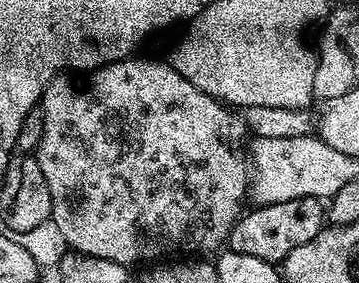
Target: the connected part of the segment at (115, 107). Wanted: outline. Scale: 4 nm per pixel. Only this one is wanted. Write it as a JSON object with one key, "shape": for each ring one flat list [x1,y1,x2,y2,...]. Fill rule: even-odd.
{"shape":[[132,55,126,57,124,61,114,61,108,65,102,65,99,69,92,69,82,75,60,75,54,77,43,92,41,108,45,115,45,131,41,135,41,143,37,150,41,175,45,175,45,183,49,183,49,195,51,196,51,219,57,223,58,230,61,231,68,246,75,253,82,256,89,256,87,250,87,181,89,185,111,185,113,193,125,193,121,199,129,199,127,209,131,207,131,231,135,233,135,221,137,221,137,233,145,233,145,237,131,237,127,239,129,247,123,251,123,259,129,259,129,267,135,267,140,261,154,262,158,253,163,253,166,249,171,249,186,233,191,233,196,229,203,236,203,241,207,245,223,245,227,236,231,233,231,228,241,216,244,208,243,197,249,193,249,132,244,125,243,118,238,112,232,111,224,102,211,97,205,91,193,87,189,79,185,79,166,60,150,61,147,57]]}

